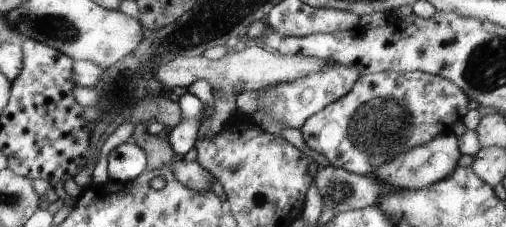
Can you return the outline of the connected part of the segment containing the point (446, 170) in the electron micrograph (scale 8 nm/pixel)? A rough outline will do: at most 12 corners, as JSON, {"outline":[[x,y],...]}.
{"outline":[[439,134],[377,166],[396,188],[419,189],[459,168],[457,136]]}

